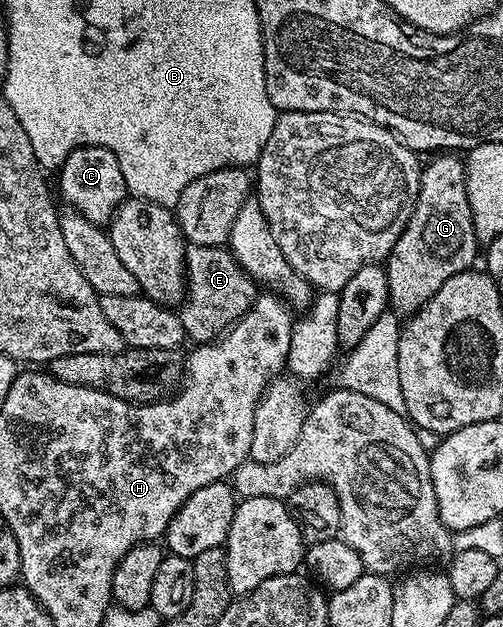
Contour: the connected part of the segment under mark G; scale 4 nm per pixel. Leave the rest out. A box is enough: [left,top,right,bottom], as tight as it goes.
[386,153,478,317]

